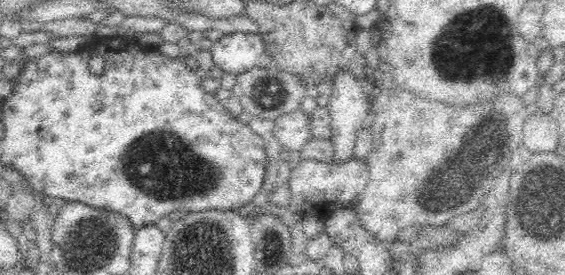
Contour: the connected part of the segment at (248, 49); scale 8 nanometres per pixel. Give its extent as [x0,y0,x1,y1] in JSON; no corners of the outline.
[210,32,265,75]

